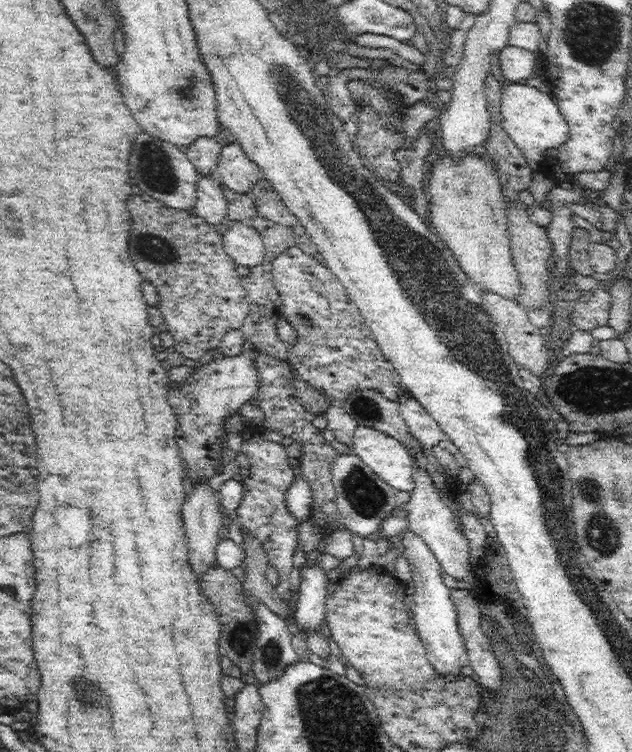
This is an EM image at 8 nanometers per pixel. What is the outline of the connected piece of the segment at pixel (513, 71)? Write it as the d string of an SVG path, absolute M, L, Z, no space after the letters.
M510 43L499 54L501 70L507 82L530 80L534 77L538 60L544 56L540 50L530 50Z

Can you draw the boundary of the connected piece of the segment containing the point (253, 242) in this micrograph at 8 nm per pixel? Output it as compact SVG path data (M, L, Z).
M230 219L221 241L224 250L238 265L256 268L264 260L263 236L249 221Z

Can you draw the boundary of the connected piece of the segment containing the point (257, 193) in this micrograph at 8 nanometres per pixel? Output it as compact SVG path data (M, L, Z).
M266 177L250 188L250 195L262 217L274 221L278 226L294 228L295 225L301 224L300 219L288 209L282 197Z

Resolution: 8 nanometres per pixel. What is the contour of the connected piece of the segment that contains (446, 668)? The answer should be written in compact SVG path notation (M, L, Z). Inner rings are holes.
M409 529L401 537L403 548L405 548L404 553L411 560L412 578L416 586L414 593L416 605L413 606L414 620L412 622L416 622L418 626L421 643L424 645L424 652L433 673L439 680L445 682L445 686L456 684L456 680L471 676L471 668L466 643L456 624L456 611L450 600L449 588L442 582L438 561L430 554L422 541Z

